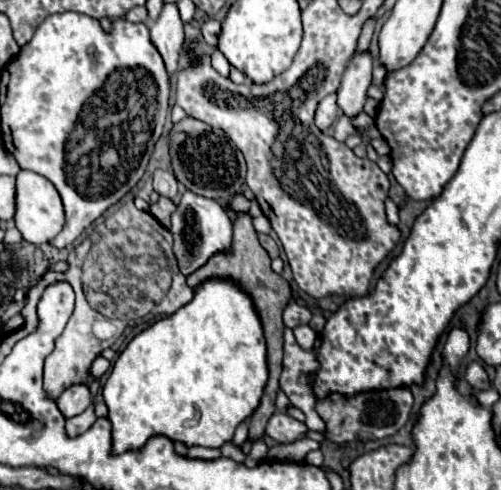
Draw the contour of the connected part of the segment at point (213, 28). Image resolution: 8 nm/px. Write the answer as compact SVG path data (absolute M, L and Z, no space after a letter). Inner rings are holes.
M209 19L209 21L201 27L201 33L203 33L203 39L205 39L211 47L217 47L217 41L219 41L219 35L221 35L221 23L215 21L215 19Z

